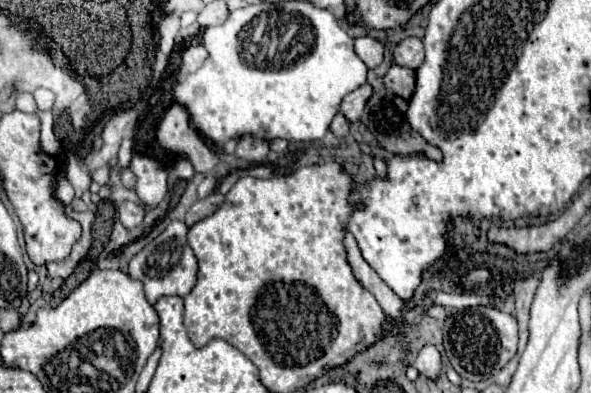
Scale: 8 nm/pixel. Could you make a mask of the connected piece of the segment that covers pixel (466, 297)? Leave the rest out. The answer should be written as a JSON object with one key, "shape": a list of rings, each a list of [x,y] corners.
{"shape":[[[441,290],[437,292],[434,303],[455,309],[457,312],[462,312],[464,309],[468,309],[468,307],[474,307],[476,305],[492,305],[492,303],[490,303],[490,299],[486,299],[486,297],[470,293],[445,293]]]}

